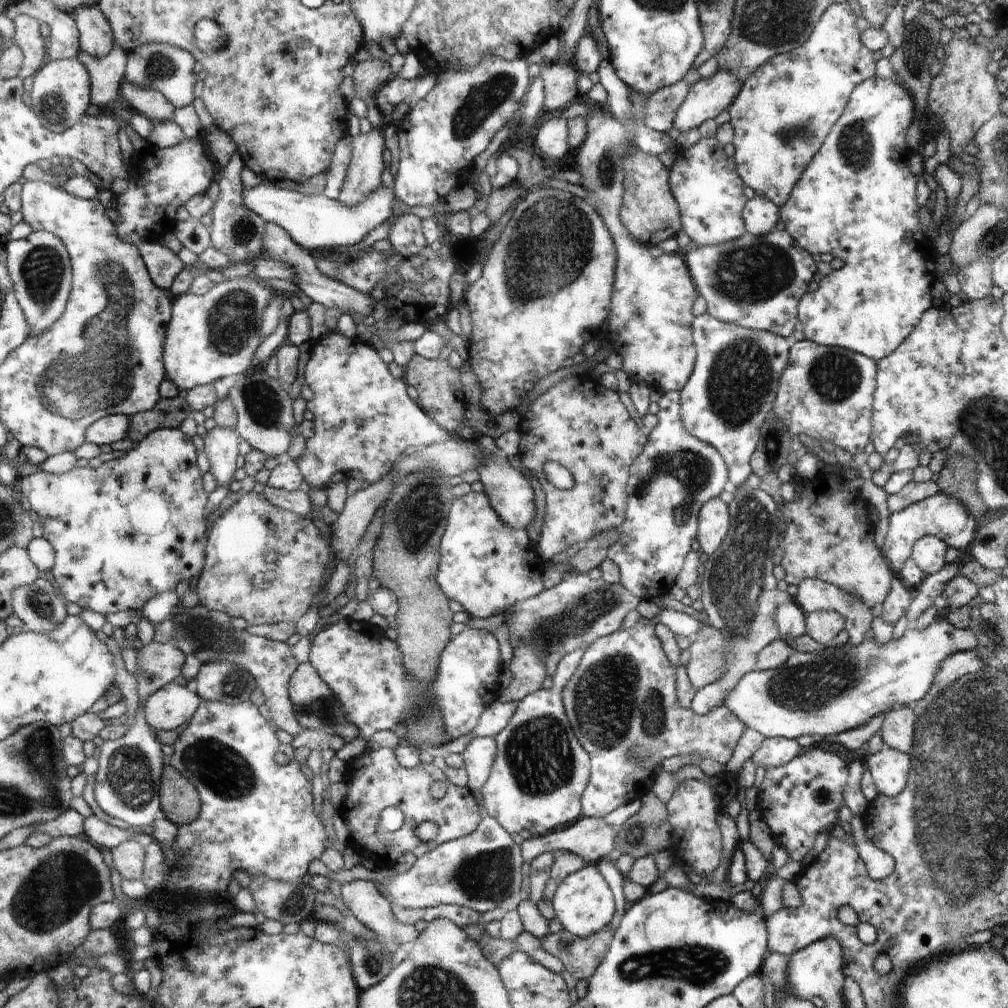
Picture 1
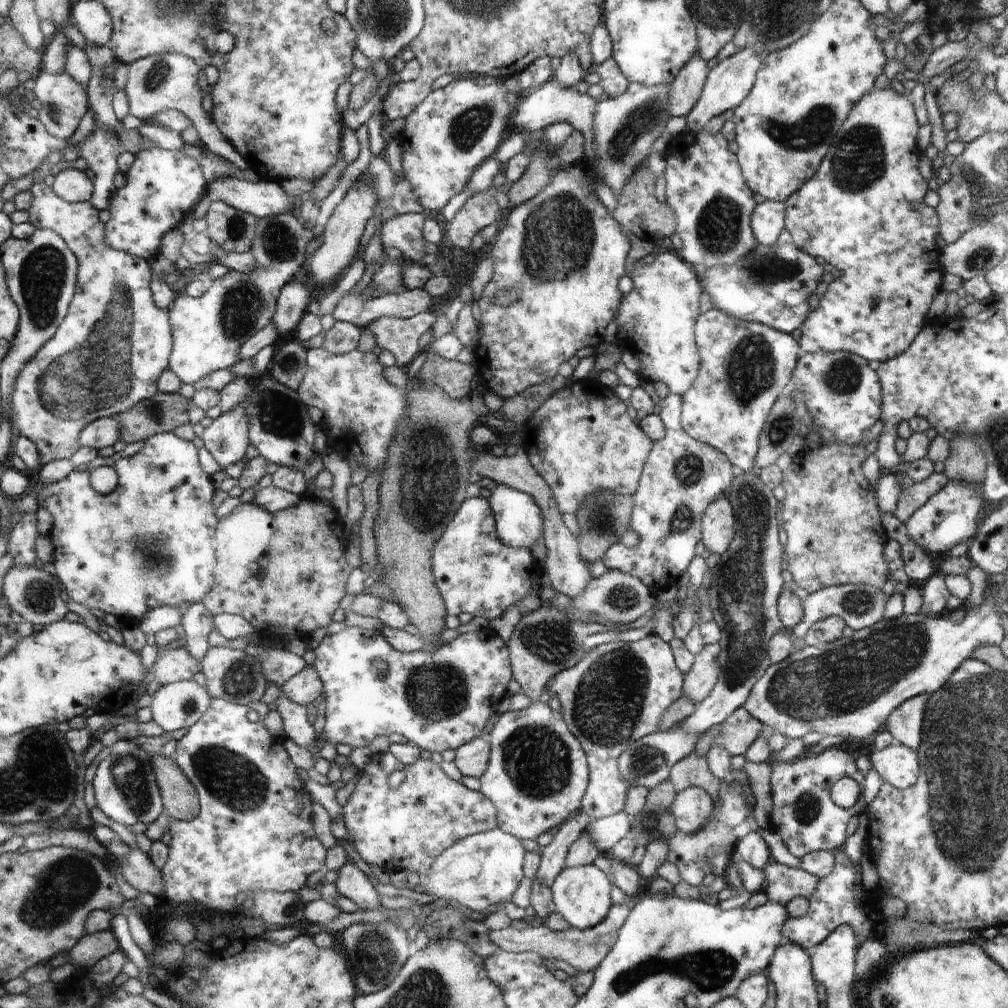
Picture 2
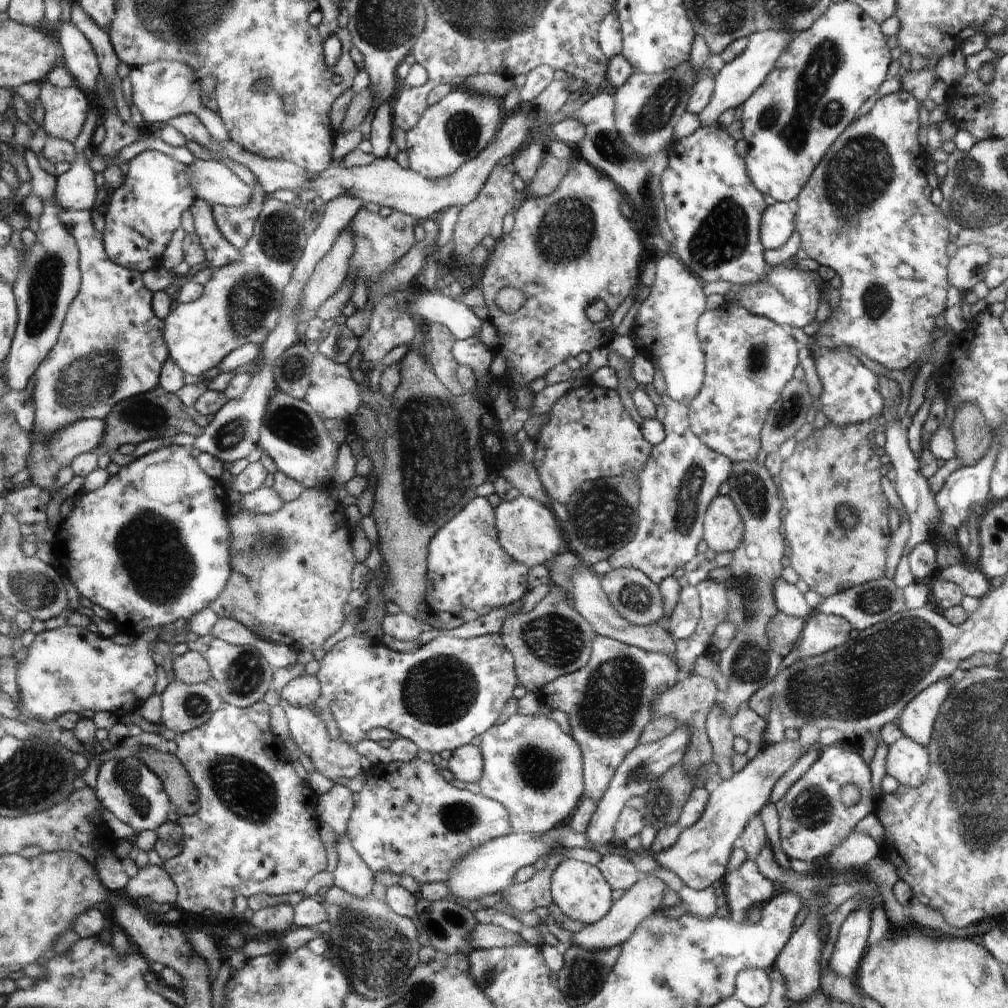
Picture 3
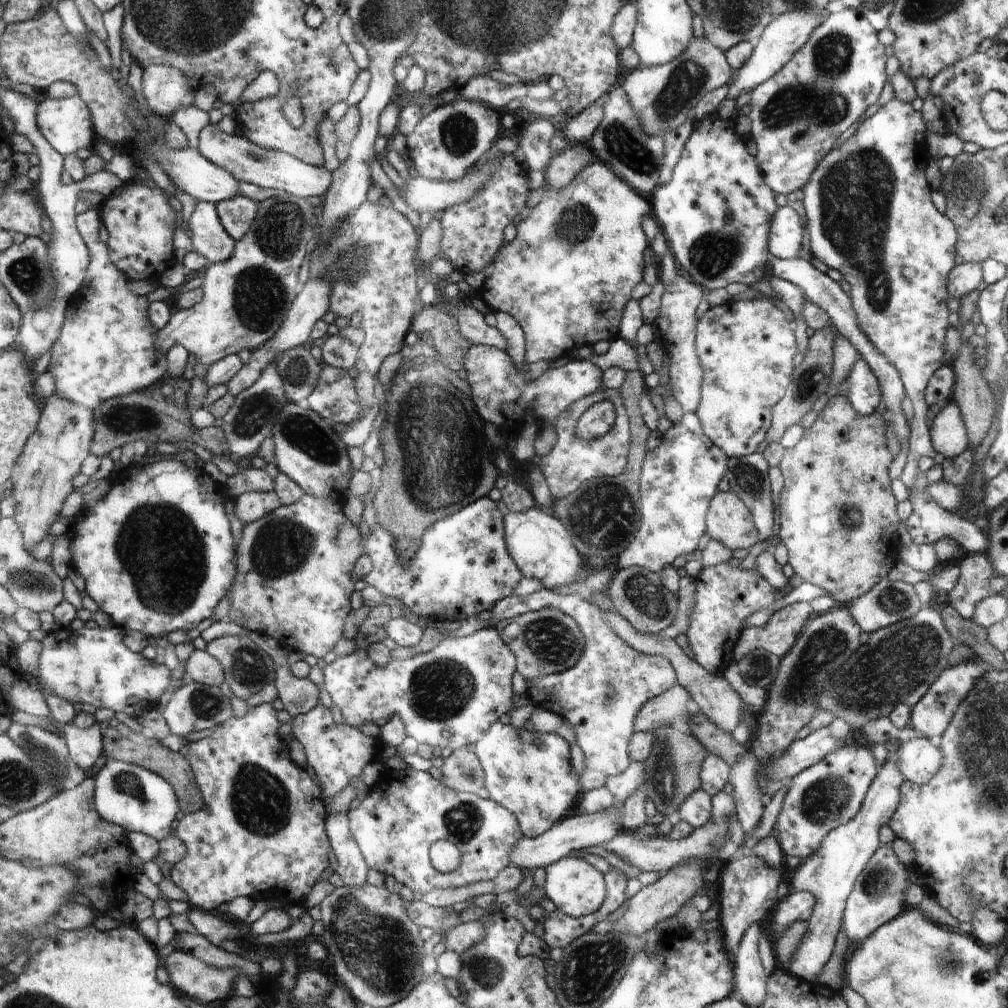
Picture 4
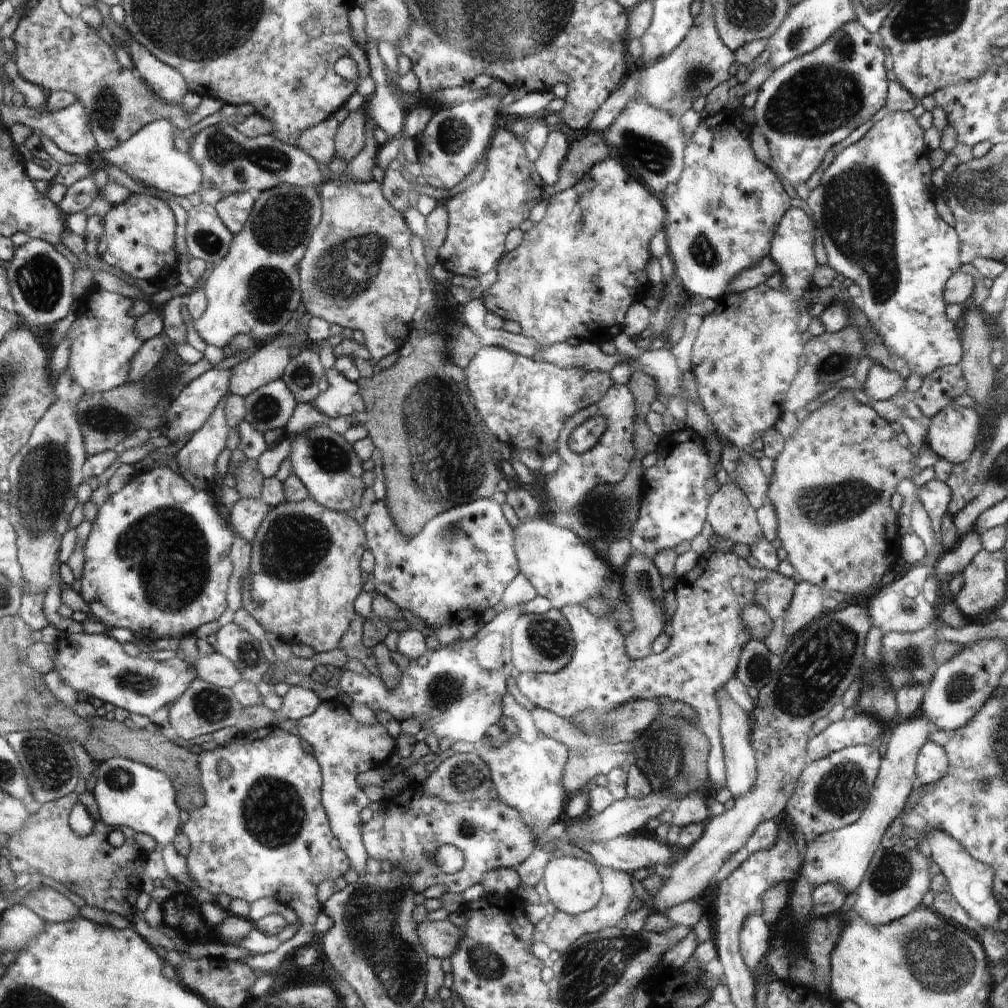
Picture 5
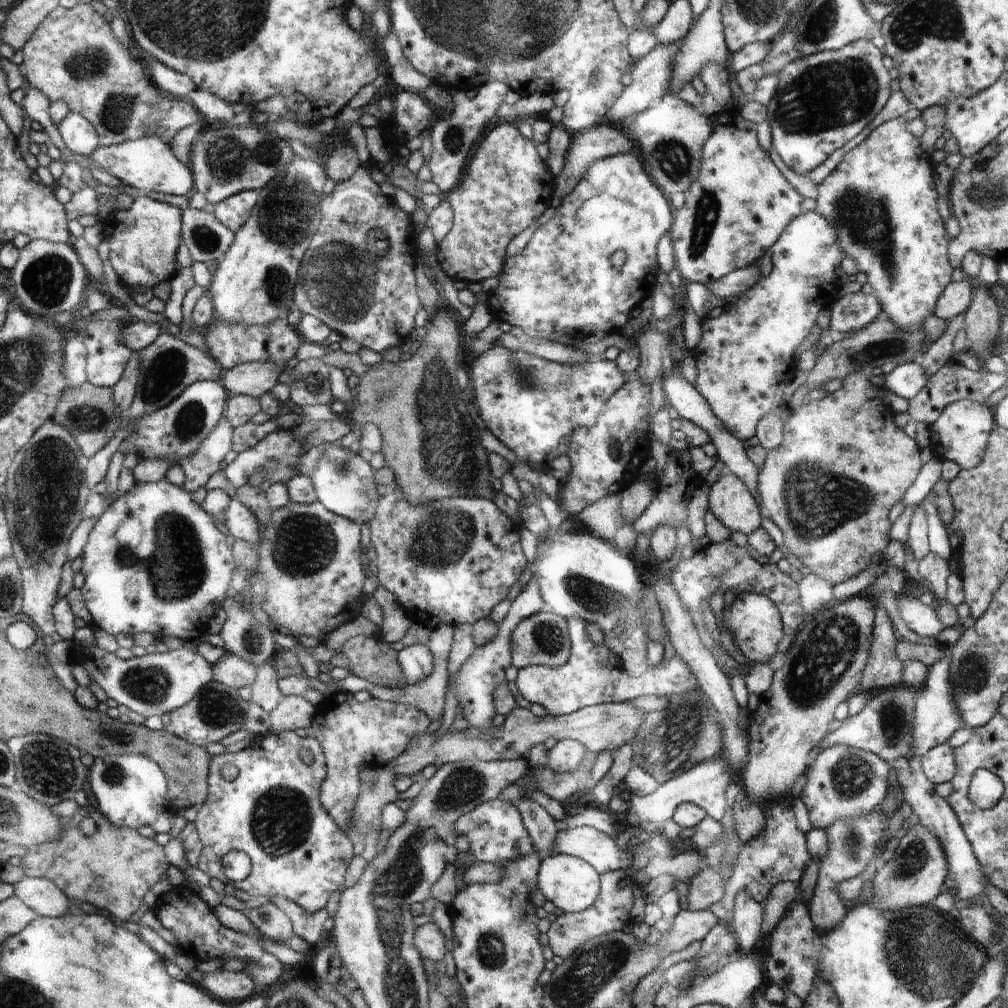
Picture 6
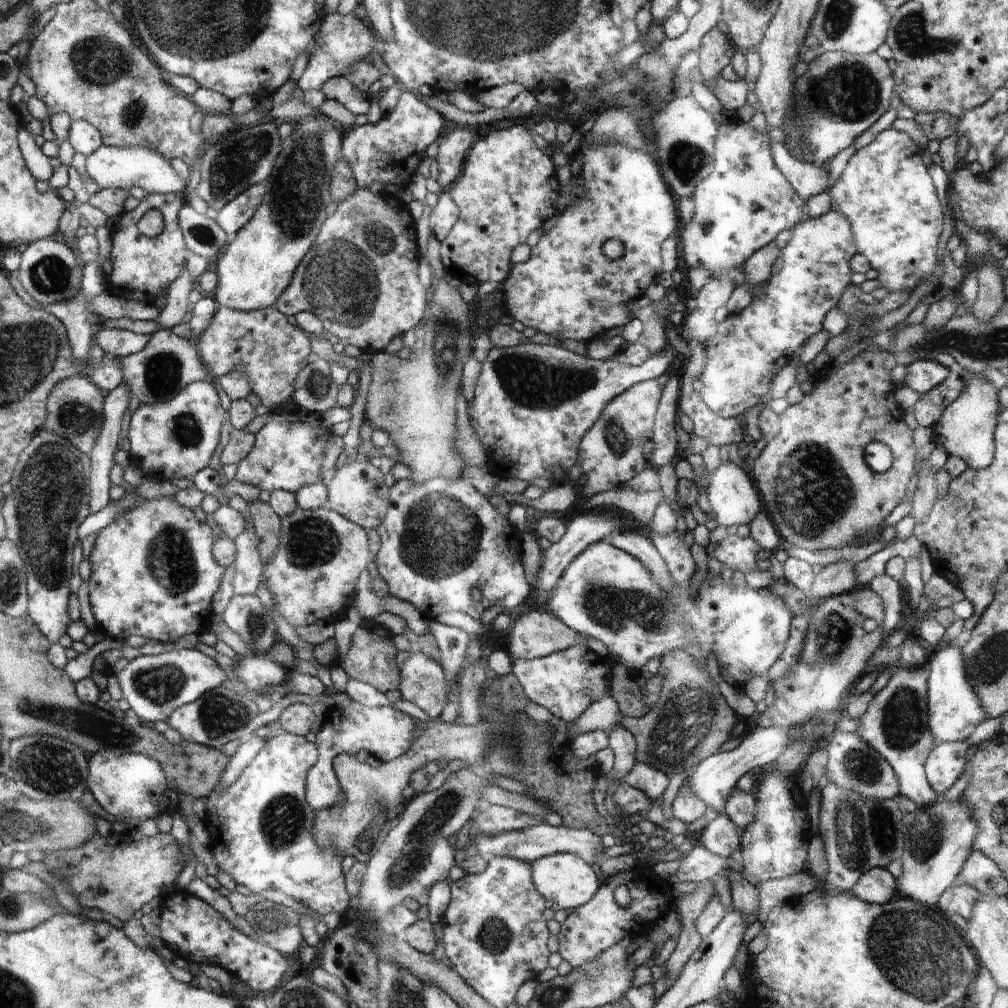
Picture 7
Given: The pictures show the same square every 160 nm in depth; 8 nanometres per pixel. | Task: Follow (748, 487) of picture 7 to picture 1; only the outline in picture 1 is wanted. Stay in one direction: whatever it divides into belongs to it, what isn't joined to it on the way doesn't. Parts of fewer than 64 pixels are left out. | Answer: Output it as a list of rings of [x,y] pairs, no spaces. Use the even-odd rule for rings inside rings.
[[[713,498],[703,506],[700,513],[699,552],[711,555],[723,544],[731,530],[730,507],[720,498]]]

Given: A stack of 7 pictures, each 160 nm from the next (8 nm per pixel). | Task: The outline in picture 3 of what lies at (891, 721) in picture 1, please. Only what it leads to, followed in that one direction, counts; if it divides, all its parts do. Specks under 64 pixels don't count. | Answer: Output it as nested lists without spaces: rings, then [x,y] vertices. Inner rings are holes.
[[[948,677],[936,681],[919,693],[899,714],[896,724],[904,735],[925,747],[934,735],[935,722],[943,702],[947,700],[955,682]]]

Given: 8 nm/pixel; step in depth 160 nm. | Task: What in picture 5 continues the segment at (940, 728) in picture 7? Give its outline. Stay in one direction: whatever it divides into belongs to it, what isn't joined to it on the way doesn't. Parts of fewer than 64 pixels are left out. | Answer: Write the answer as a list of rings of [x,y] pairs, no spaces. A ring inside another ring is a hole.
[[[917,712],[893,726],[890,732],[890,738],[887,740],[887,749],[882,756],[882,766],[876,778],[875,786],[871,790],[871,798],[869,799],[868,806],[858,821],[851,825],[845,826],[843,829],[836,829],[828,831],[827,833],[819,834],[814,837],[811,843],[806,844],[806,855],[803,858],[803,868],[796,878],[794,883],[805,880],[814,886],[821,885],[825,882],[838,883],[847,894],[857,890],[863,882],[863,878],[870,868],[871,861],[874,860],[875,852],[880,848],[881,841],[883,840],[884,833],[887,832],[888,827],[892,824],[904,810],[907,803],[907,798],[914,788],[916,788],[917,780],[917,757],[921,749],[928,741],[931,740],[930,734],[938,730],[931,720],[923,715],[922,712]]]

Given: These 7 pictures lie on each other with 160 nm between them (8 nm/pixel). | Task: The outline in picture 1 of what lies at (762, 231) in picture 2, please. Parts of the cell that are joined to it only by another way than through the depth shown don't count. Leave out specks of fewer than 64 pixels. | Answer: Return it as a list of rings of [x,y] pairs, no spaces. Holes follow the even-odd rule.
[[[869,78],[852,92],[840,126],[832,130],[828,142],[823,142],[820,158],[807,166],[808,174],[796,186],[796,194],[781,207],[758,195],[748,199],[744,209],[746,232],[764,237],[774,230],[780,218],[785,230],[804,250],[828,252],[844,261],[842,268],[824,276],[799,302],[799,328],[810,342],[842,347],[882,361],[910,336],[923,314],[936,307],[936,294],[932,294],[936,290],[936,257],[930,254],[932,241],[918,226],[915,193],[918,178],[910,172],[910,166],[896,166],[906,164],[912,154],[906,146],[906,130],[914,120],[914,105],[902,84],[898,86],[892,79]],[[914,236],[924,236],[924,244]],[[707,312],[694,318],[692,340],[695,348],[695,365],[688,382],[680,391],[682,395],[682,421],[686,429],[702,442],[707,442],[723,455],[731,470],[731,488],[746,483],[753,472],[751,458],[760,440],[760,426],[768,412],[774,409],[778,396],[779,378],[787,368],[794,337],[781,337],[770,331],[741,327],[734,323],[720,321]]]

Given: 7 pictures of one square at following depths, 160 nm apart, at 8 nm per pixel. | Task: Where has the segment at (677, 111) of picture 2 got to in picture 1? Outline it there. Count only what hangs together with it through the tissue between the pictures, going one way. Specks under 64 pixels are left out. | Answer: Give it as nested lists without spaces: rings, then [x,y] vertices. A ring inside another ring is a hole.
[[[684,77],[674,85],[664,87],[652,93],[645,103],[645,126],[664,134],[672,128],[678,107],[685,101],[691,89]]]

